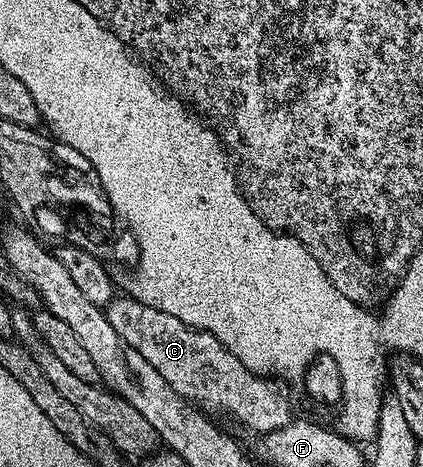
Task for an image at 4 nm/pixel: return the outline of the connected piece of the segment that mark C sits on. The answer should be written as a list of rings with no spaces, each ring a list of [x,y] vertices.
[[[128,294],[120,296],[110,300],[104,309],[107,322],[163,374],[175,394],[202,410],[222,412],[235,423],[261,432],[257,434],[268,434],[289,424],[289,396],[276,379],[257,376],[247,370],[247,366],[211,334],[189,328],[179,322],[179,318],[171,318],[171,314],[163,314]]]

